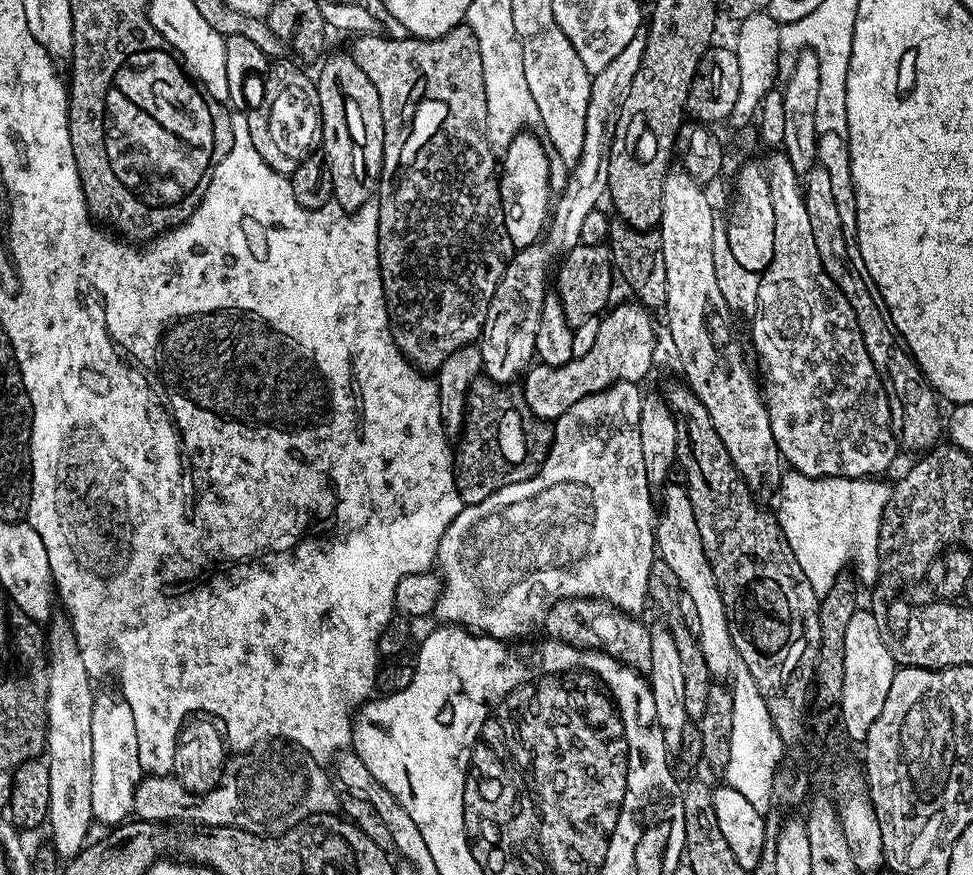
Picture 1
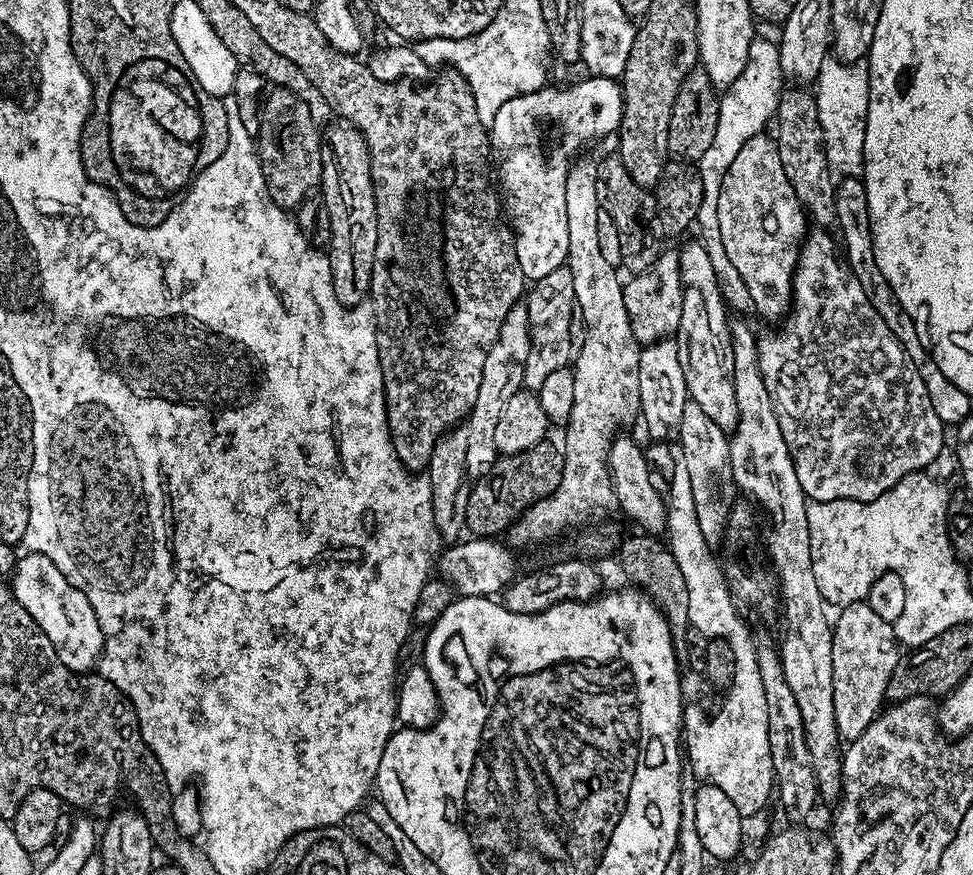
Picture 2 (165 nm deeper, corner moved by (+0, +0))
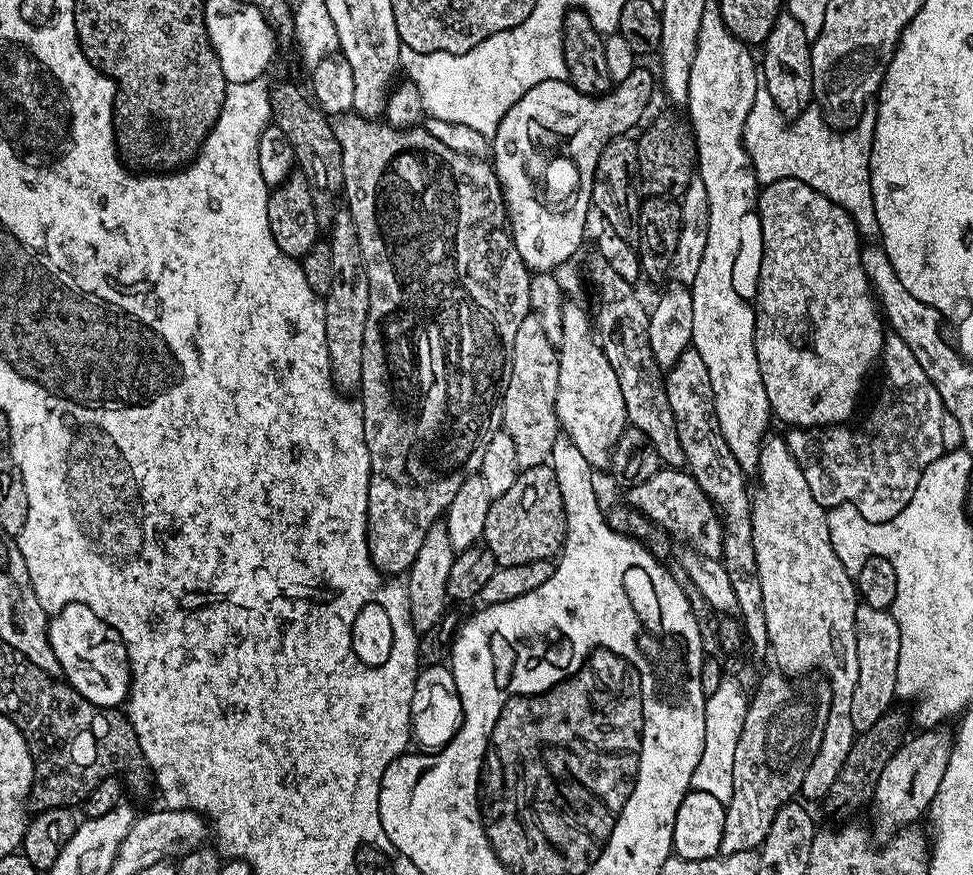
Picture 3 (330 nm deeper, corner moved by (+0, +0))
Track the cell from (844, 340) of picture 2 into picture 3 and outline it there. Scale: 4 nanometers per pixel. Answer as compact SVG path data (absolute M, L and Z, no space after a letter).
M895 334L884 337L882 365L884 376L888 379L889 392L880 400L880 405L864 420L864 432L851 432L848 426L829 426L815 430L792 430L787 433L788 449L798 462L802 474L806 474L806 486L810 486L810 494L825 509L852 504L862 512L863 517L870 520L886 520L894 518L899 511L914 498L914 490L930 462L944 455L942 444L942 420L945 414L944 403L934 390L930 378L926 378L926 370L922 370L922 362L914 358L914 350L902 342Z

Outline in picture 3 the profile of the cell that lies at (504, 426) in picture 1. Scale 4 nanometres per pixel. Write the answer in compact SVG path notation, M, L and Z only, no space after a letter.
M539 464L523 469L517 475L514 486L510 486L506 494L493 499L486 514L482 544L490 550L490 554L494 554L497 565L505 568L552 560L563 549L565 535L566 517L558 478L548 464Z

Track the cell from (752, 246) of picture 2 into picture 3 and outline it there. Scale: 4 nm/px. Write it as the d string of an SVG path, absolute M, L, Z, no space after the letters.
M779 180L773 184L763 185L758 196L758 216L760 212L760 236L764 239L764 253L760 256L760 281L756 284L756 300L754 311L756 314L756 353L758 366L762 374L762 386L766 386L766 398L771 415L776 416L784 424L792 424L796 430L815 430L829 426L840 426L852 416L856 408L856 399L860 396L860 387L872 368L872 363L881 359L884 351L884 337L886 335L886 321L881 313L879 303L874 299L872 286L862 270L860 250L862 237L859 228L852 221L852 216L844 209L843 203L826 198L818 194L806 182L797 180Z

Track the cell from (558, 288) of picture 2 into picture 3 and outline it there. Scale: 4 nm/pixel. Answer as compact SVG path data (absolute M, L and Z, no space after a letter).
M529 314L522 322L522 326L518 326L518 334L514 337L508 385L502 389L502 428L510 434L514 442L517 469L523 470L549 463L552 447L558 438L556 395L559 365L558 348L551 344L538 316Z

